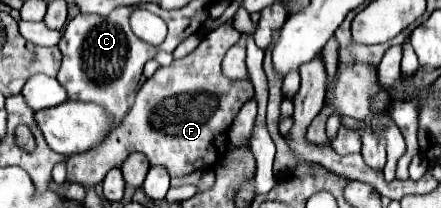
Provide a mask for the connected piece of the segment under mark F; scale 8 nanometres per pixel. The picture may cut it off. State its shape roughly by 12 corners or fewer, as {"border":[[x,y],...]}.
{"border":[[222,23],[160,67],[122,123],[66,157],[98,185],[138,151],[170,177],[224,157],[254,95],[222,75]]}

